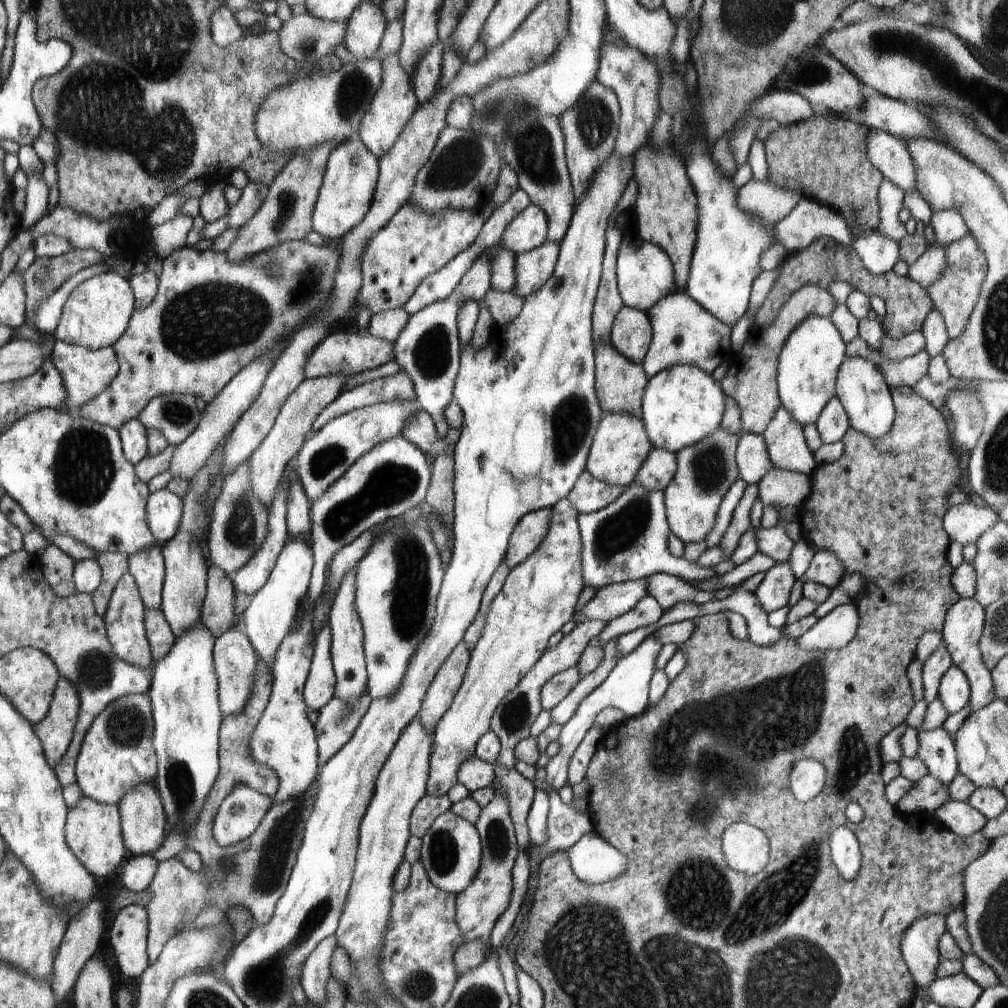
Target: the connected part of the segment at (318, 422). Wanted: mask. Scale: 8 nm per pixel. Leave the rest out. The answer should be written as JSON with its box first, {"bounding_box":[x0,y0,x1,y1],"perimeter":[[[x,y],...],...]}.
{"bounding_box":[311,371,417,434],"perimeter":[[[405,371],[394,377],[380,378],[367,384],[357,385],[350,391],[341,393],[334,402],[316,416],[311,434],[319,432],[333,419],[354,410],[361,410],[393,399],[416,399],[417,397],[414,384]]]}

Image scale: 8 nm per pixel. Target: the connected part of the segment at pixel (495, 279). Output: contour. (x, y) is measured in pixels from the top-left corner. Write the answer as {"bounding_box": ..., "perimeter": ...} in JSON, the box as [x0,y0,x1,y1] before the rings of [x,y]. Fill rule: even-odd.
{"bounding_box":[480,246,516,292],"perimeter":[[[496,246],[483,251],[480,255],[484,253],[491,254],[491,264],[492,264],[492,277],[491,277],[491,288],[501,291],[501,292],[511,292],[516,285],[516,276],[515,276],[515,255],[508,251],[507,249],[498,249]]]}

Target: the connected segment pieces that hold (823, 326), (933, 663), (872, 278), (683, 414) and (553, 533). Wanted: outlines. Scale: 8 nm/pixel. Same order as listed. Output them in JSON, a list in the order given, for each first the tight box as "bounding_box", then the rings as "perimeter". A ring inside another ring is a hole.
[{"bounding_box":[777,315,847,427],"perimeter":[[[809,315],[788,336],[777,363],[777,392],[782,406],[802,427],[815,423],[824,406],[835,397],[835,381],[847,354],[845,344],[830,317]]]},{"bounding_box":[922,639,953,703],"perimeter":[[[942,639],[939,647],[926,660],[922,670],[922,683],[924,683],[924,699],[926,703],[932,703],[939,694],[939,685],[946,672],[952,667],[953,661],[950,652]]]},{"bounding_box":[754,237,933,339],"perimeter":[[[820,237],[811,242],[802,251],[794,254],[786,254],[786,258],[780,264],[780,273],[774,286],[770,290],[766,301],[760,306],[755,314],[754,329],[765,329],[774,319],[777,318],[781,307],[791,298],[796,290],[805,285],[817,285],[828,290],[832,278],[839,278],[840,281],[849,282],[856,291],[864,295],[880,296],[886,303],[887,312],[884,318],[883,330],[896,339],[903,338],[911,333],[921,331],[924,322],[930,312],[933,312],[933,301],[928,292],[920,284],[906,276],[897,276],[892,270],[886,270],[882,275],[874,275],[863,268],[858,256],[851,247],[846,247],[844,242],[838,244],[830,237]]]},{"bounding_box":[642,365,726,453],"perimeter":[[[677,365],[656,374],[643,395],[642,420],[655,449],[678,453],[716,433],[721,428],[726,396],[712,375],[693,365]]]},{"bounding_box":[425,498,585,795],"perimeter":[[[568,498],[560,500],[551,510],[548,535],[534,554],[511,570],[501,592],[490,604],[485,615],[482,637],[471,653],[464,681],[448,713],[444,714],[434,732],[429,763],[430,773],[425,789],[428,795],[448,795],[452,786],[458,783],[457,771],[460,764],[475,755],[477,741],[491,730],[489,723],[500,700],[520,683],[520,680],[544,655],[549,638],[575,616],[577,599],[585,588],[581,564],[583,545],[579,530],[580,514],[569,504]]]}]

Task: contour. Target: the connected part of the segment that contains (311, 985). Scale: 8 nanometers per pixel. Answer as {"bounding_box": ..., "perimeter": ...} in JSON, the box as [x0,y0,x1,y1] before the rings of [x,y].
{"bounding_box":[299,934,338,1007],"perimeter":[[[334,934],[324,938],[308,956],[301,971],[299,984],[304,995],[319,1007],[325,1005],[325,987],[328,978],[333,977],[331,959],[338,946]]]}

